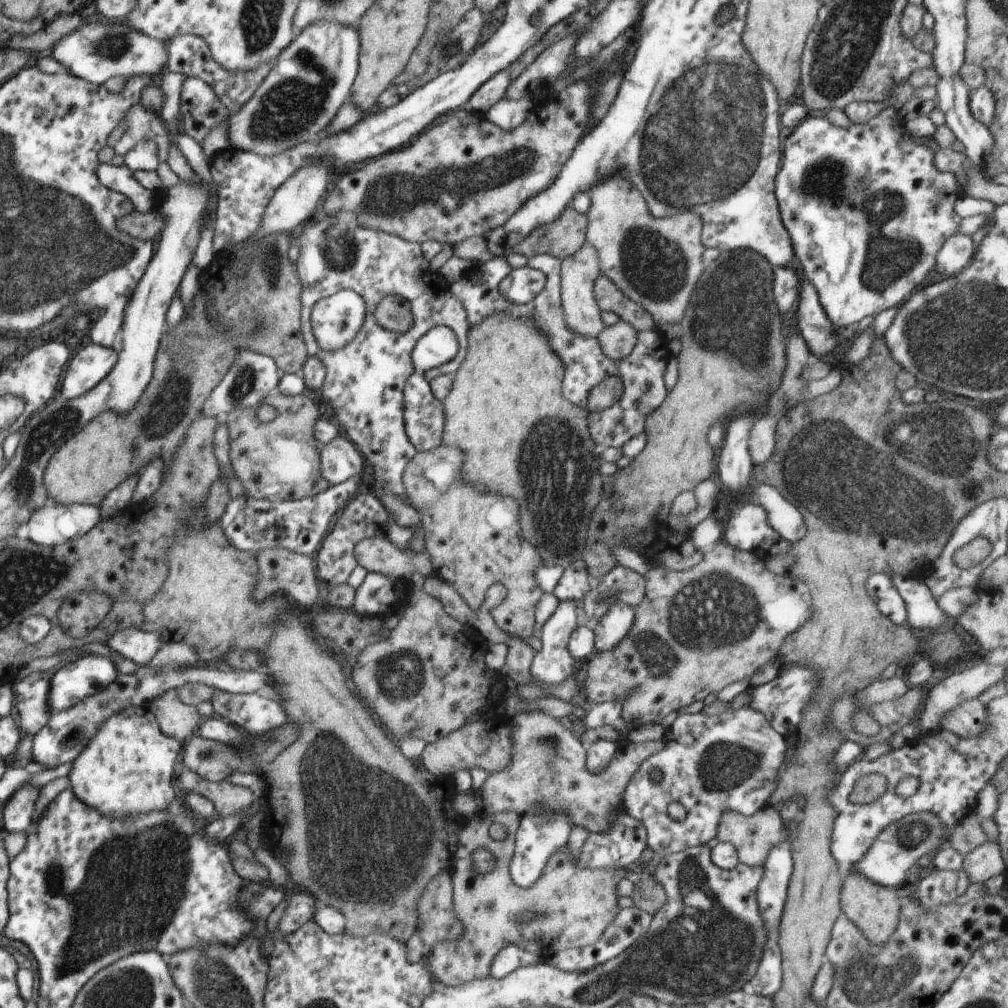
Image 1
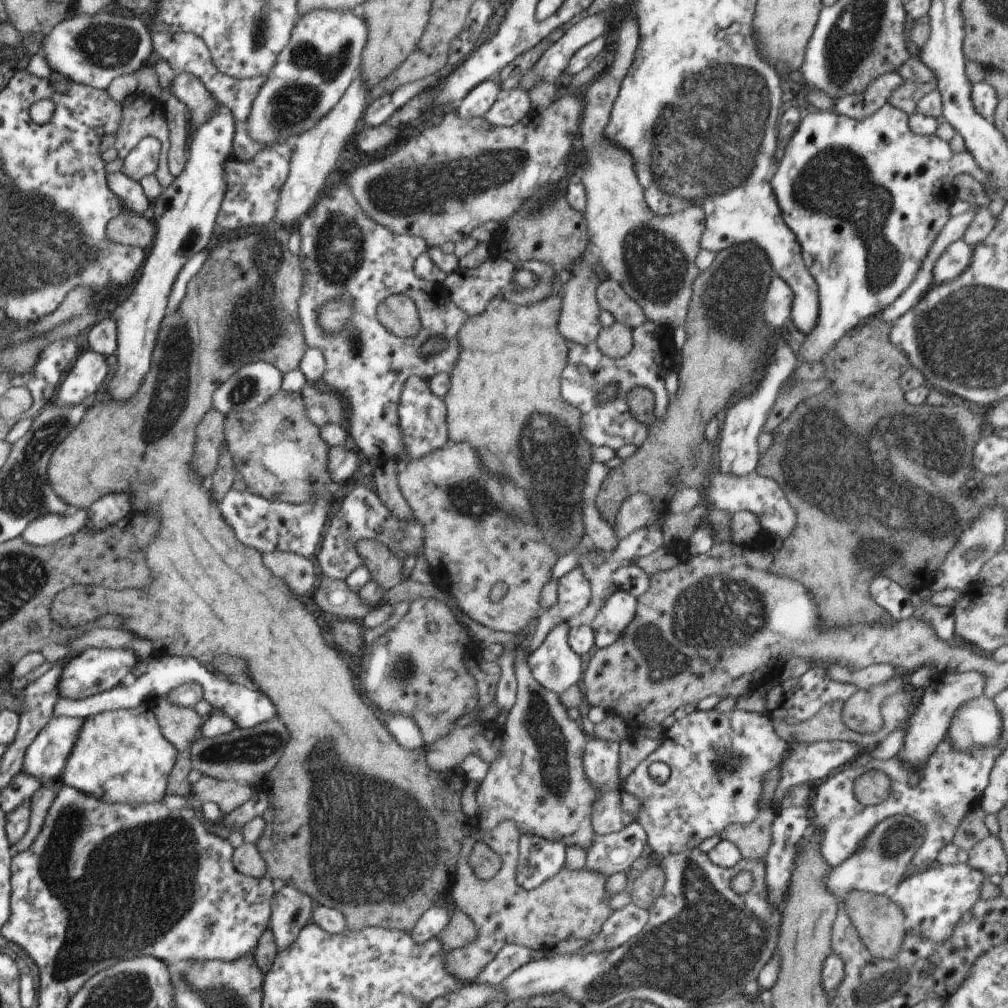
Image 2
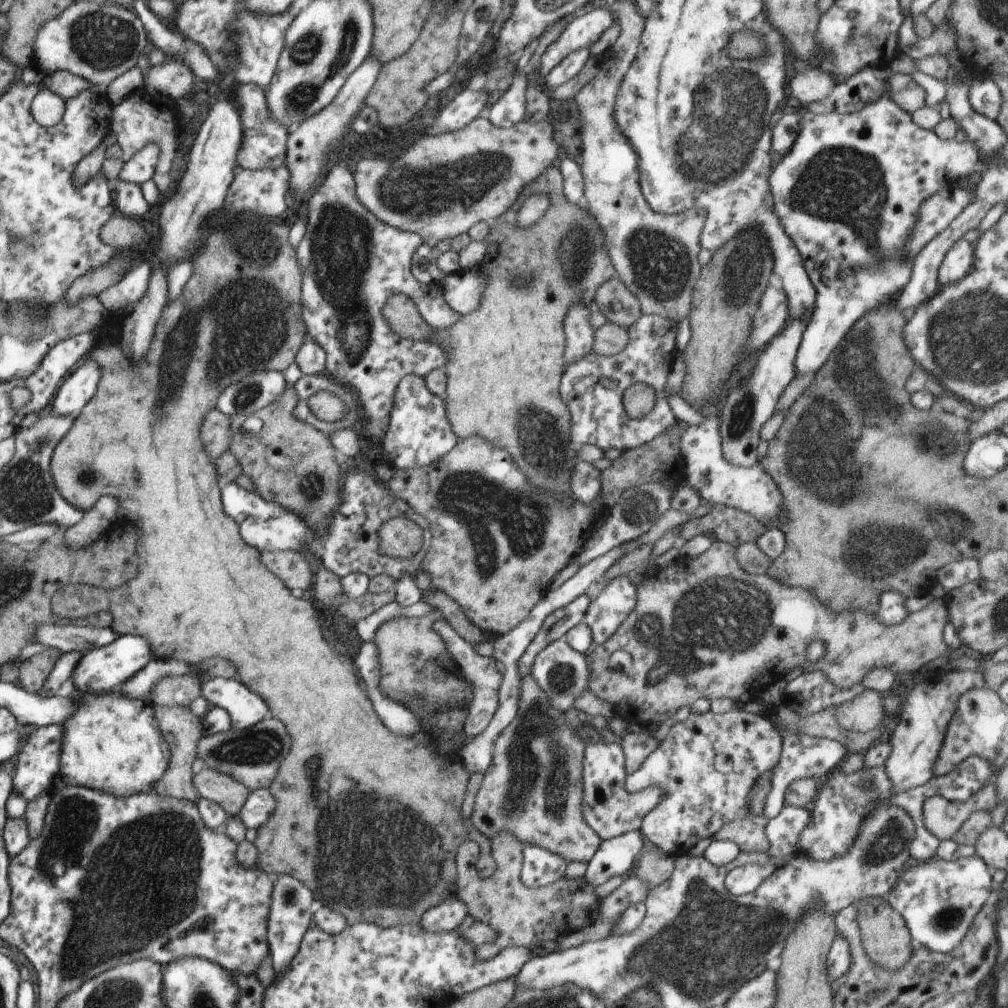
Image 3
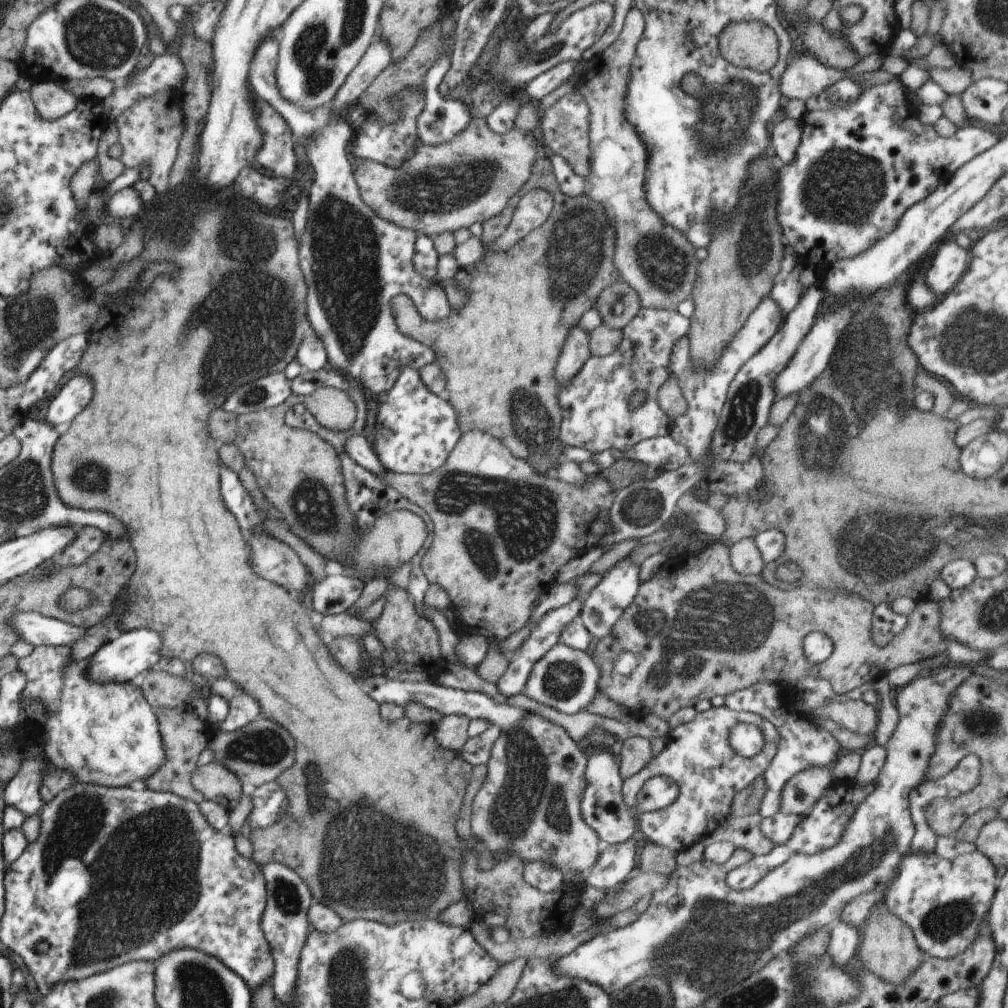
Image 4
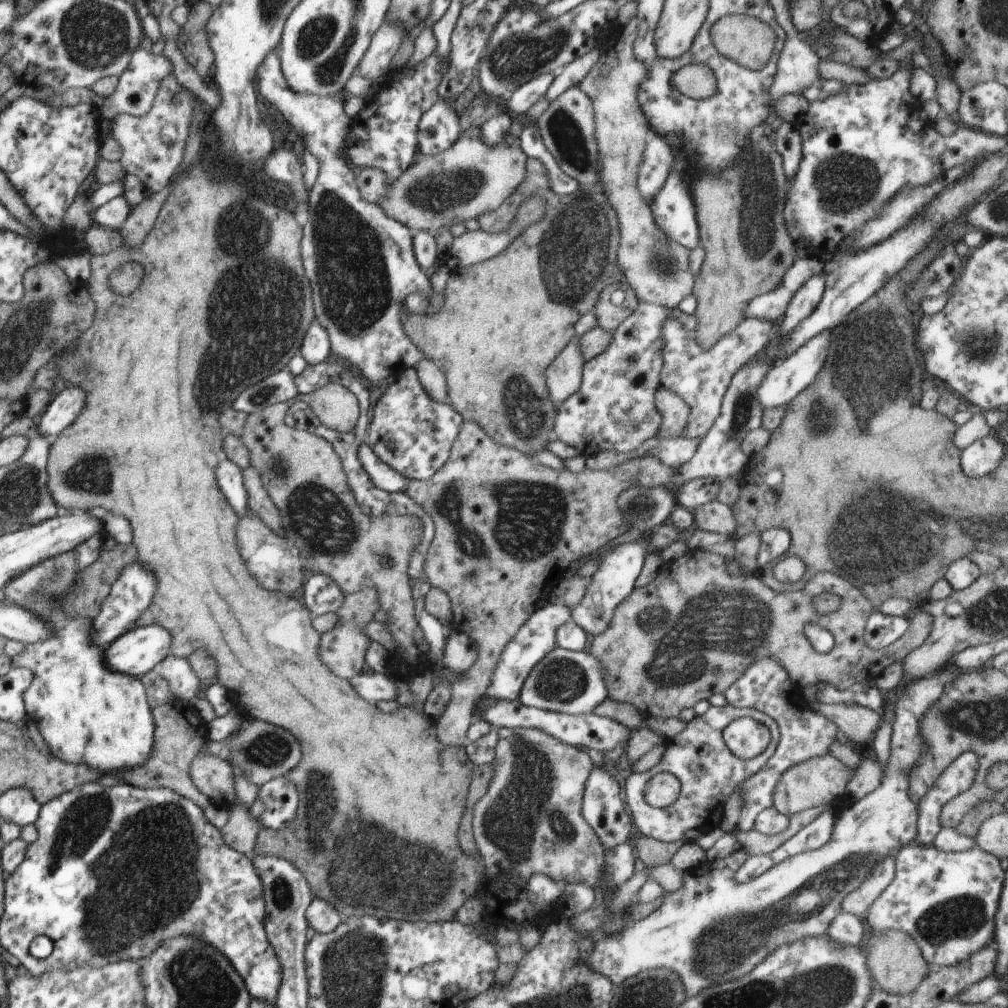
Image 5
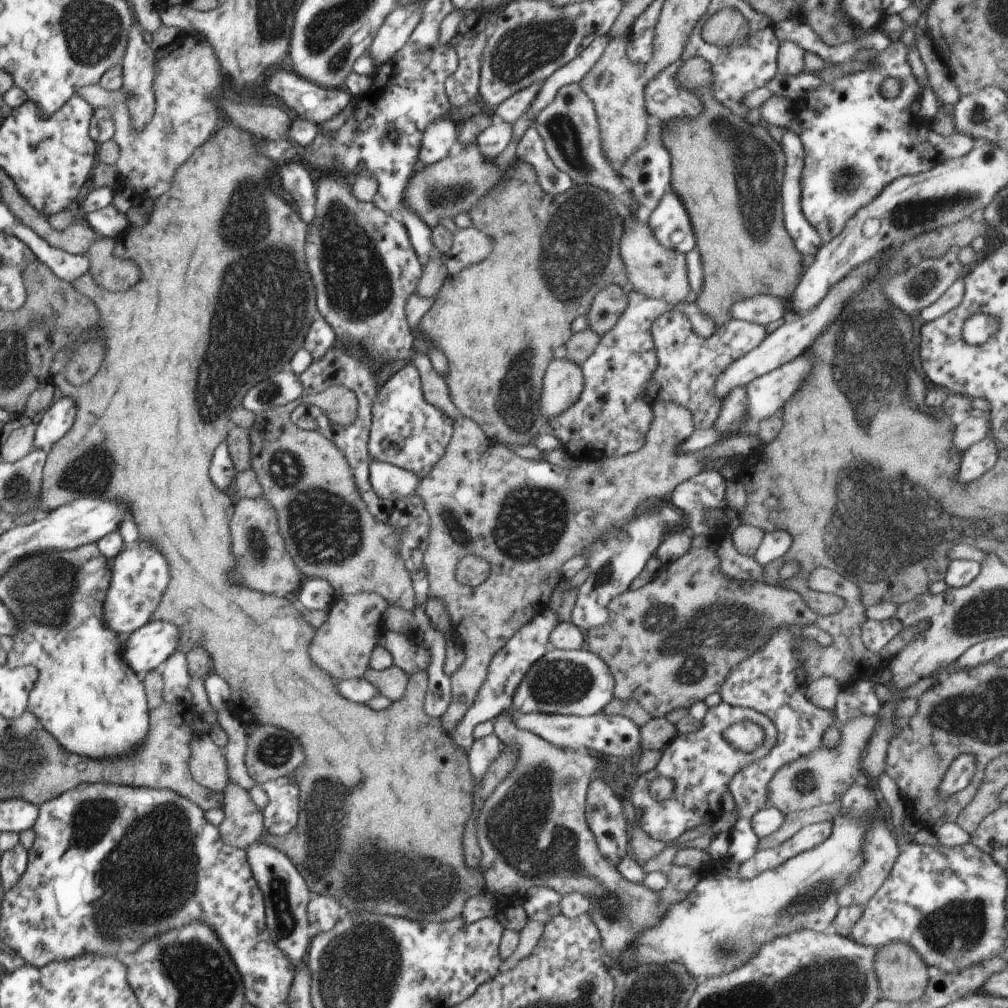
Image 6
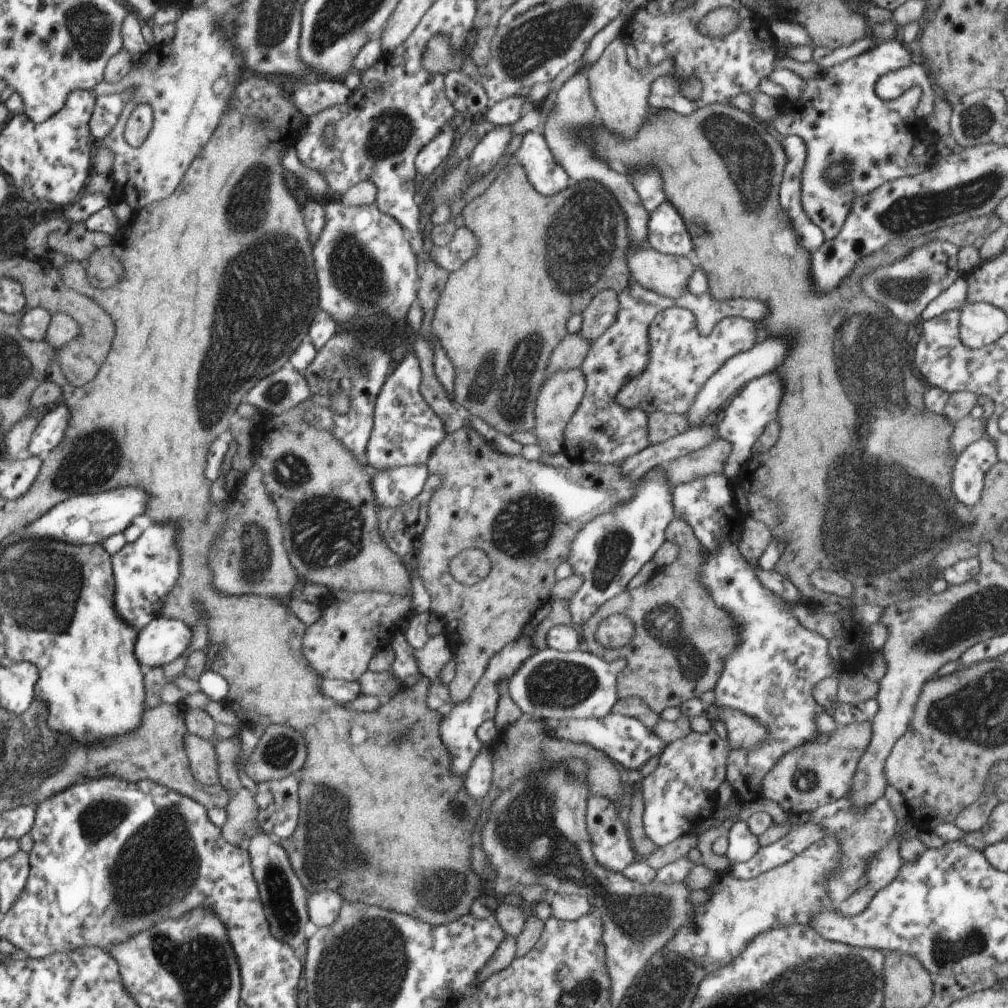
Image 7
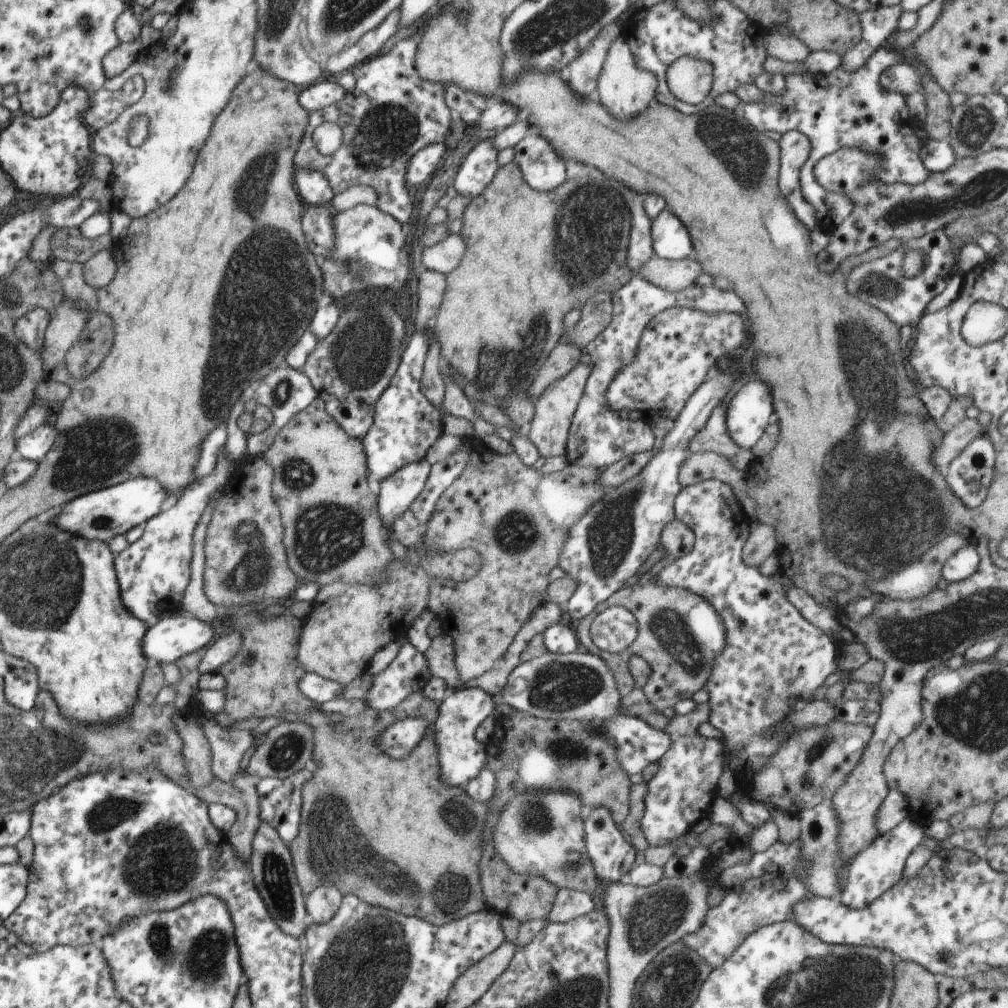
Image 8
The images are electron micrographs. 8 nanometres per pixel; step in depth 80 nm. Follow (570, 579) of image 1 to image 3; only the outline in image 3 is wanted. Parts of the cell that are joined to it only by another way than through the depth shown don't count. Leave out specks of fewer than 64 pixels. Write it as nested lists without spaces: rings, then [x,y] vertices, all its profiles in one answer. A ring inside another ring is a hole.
[[[584,593],[576,596],[565,606],[553,610],[541,623],[539,632],[535,634],[533,640],[527,645],[523,654],[517,661],[520,680],[525,673],[530,672],[530,666],[534,656],[545,648],[551,641],[564,638],[566,630],[582,620],[586,608],[589,606],[589,600]]]

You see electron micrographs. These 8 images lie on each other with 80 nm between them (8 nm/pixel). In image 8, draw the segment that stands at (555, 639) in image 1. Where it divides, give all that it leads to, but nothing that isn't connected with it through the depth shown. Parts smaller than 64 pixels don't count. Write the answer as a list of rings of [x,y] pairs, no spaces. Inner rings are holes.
[[[583,649],[564,655],[547,651],[519,663],[507,675],[502,692],[492,697],[494,706],[507,703],[526,715],[557,723],[603,720],[621,712],[620,696],[608,665],[600,656]]]

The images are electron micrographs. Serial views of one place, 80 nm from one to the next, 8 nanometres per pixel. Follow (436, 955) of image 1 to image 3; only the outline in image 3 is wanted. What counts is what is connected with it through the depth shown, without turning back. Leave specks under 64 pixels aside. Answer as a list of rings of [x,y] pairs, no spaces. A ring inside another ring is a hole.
[[[497,831],[489,841],[496,869],[488,878],[479,878],[473,868],[478,855],[475,841],[463,841],[458,846],[454,858],[456,881],[453,884],[455,886],[453,899],[465,905],[467,914],[473,920],[496,932],[496,937],[491,942],[480,943],[474,948],[474,956],[479,961],[489,961],[507,948],[527,948],[530,944],[535,945],[543,940],[563,937],[564,935],[559,932],[583,928],[587,918],[591,920],[591,916],[593,922],[599,919],[600,900],[584,877],[568,879],[563,876],[544,887],[527,888],[520,881],[523,844],[509,831]],[[561,912],[563,912],[563,926],[561,926]]]

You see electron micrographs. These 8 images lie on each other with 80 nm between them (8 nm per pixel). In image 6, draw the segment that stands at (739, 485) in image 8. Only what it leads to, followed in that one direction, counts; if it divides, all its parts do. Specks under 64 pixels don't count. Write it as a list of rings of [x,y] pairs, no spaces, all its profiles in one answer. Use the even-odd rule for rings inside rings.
[[[657,399],[652,405],[653,418],[647,431],[645,442],[643,446],[634,453],[616,456],[599,458],[598,460],[581,460],[576,468],[563,469],[556,465],[547,463],[547,461],[533,461],[515,455],[515,452],[506,447],[505,445],[499,445],[492,443],[485,433],[477,426],[476,422],[473,422],[470,418],[458,416],[452,424],[452,435],[447,443],[445,452],[436,462],[436,465],[431,469],[428,475],[425,475],[412,492],[413,495],[421,499],[424,509],[427,511],[428,519],[430,522],[428,528],[428,545],[426,551],[422,556],[422,570],[426,574],[428,582],[428,596],[437,597],[442,600],[442,603],[446,606],[447,612],[450,616],[450,623],[452,624],[451,630],[453,634],[458,636],[458,641],[462,642],[462,649],[465,651],[466,660],[463,664],[451,675],[450,677],[450,703],[448,709],[440,716],[440,727],[447,735],[465,716],[466,710],[474,703],[478,690],[481,688],[482,682],[485,680],[487,674],[487,667],[492,659],[492,656],[499,650],[508,640],[519,630],[526,622],[529,622],[533,616],[541,613],[547,608],[548,598],[553,588],[559,581],[562,580],[560,568],[569,560],[579,553],[583,553],[584,549],[590,544],[595,543],[606,531],[609,531],[612,527],[623,527],[634,516],[635,509],[646,501],[666,500],[666,497],[670,492],[684,480],[695,476],[701,470],[707,470],[702,464],[706,461],[706,458],[718,459],[719,457],[727,457],[733,454],[743,455],[746,457],[749,453],[754,452],[761,443],[757,437],[757,431],[753,430],[748,435],[739,435],[737,437],[727,437],[726,439],[719,440],[708,447],[696,450],[691,454],[677,455],[672,449],[686,436],[689,436],[695,430],[691,413],[681,405],[678,405],[673,401],[664,401],[663,399]],[[467,555],[475,555],[480,559],[483,559],[489,566],[490,572],[488,578],[483,580],[481,584],[477,586],[466,586],[456,580],[456,565],[463,557]]]

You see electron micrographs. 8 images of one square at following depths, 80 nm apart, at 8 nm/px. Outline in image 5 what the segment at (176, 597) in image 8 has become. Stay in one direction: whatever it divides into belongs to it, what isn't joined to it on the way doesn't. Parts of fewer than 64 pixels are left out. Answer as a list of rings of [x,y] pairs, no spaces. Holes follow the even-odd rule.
[[[137,560],[126,567],[118,579],[112,584],[110,593],[102,603],[100,611],[93,621],[90,622],[90,642],[98,649],[109,646],[123,630],[133,627],[137,617],[147,608],[152,599],[156,580]]]

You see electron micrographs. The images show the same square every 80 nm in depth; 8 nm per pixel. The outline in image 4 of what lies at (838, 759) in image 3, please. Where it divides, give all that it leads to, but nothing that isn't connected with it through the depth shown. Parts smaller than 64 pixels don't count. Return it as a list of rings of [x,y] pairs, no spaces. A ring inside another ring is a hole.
[[[762,682],[739,689],[729,693],[724,698],[724,706],[734,711],[747,711],[767,719],[779,733],[779,740],[775,756],[771,759],[769,766],[761,774],[766,784],[765,792],[760,802],[758,813],[760,817],[773,816],[779,812],[780,794],[783,785],[794,774],[808,769],[809,767],[827,767],[831,766],[837,760],[842,751],[839,743],[824,730],[811,726],[806,721],[807,715],[799,715],[793,710],[787,708],[781,689],[778,684]]]

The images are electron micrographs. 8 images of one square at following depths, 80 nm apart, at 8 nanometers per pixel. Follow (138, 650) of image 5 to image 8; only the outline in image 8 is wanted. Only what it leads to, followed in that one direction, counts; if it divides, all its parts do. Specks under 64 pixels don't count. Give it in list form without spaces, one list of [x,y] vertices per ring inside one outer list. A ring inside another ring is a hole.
[[[176,611],[154,621],[141,639],[141,652],[149,664],[175,663],[183,655],[200,652],[209,644],[211,628],[189,613]]]

